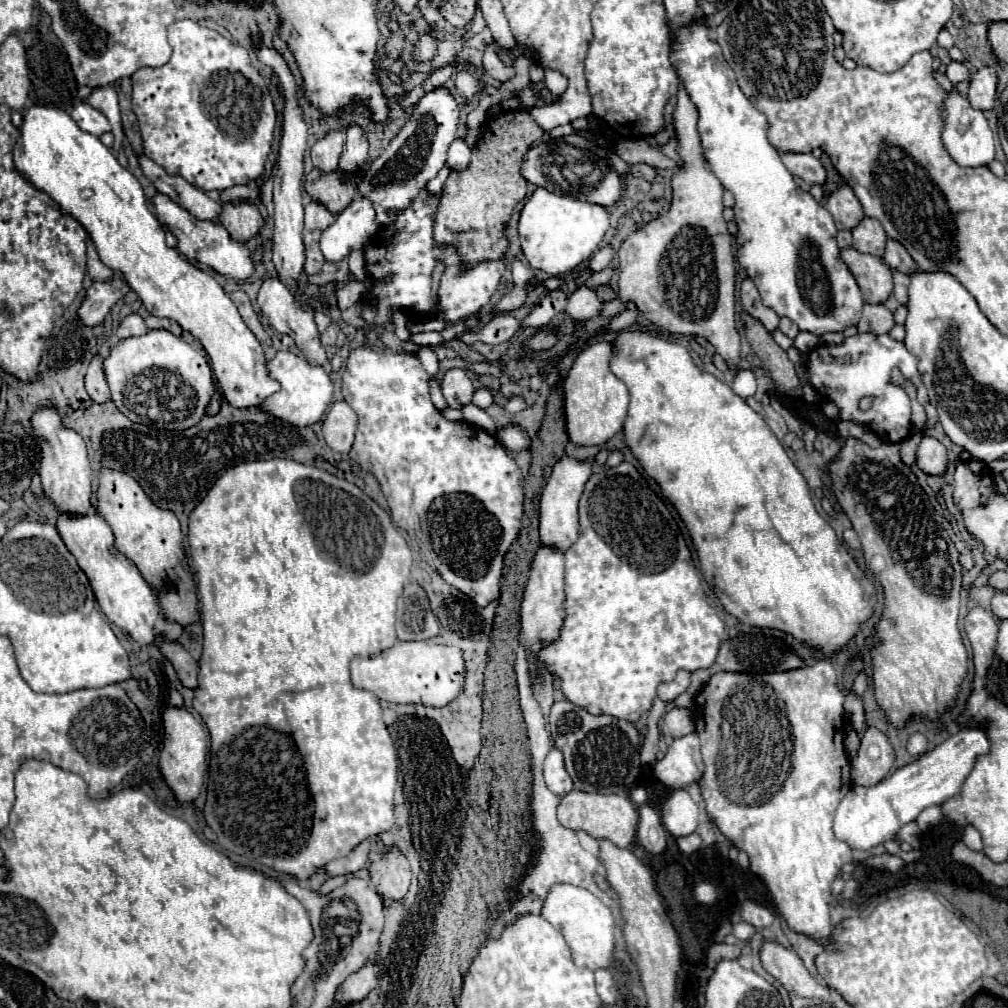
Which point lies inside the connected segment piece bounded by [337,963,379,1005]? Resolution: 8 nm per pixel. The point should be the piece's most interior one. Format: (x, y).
(359, 984)

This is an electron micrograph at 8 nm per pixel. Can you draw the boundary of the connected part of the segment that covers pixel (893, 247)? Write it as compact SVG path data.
M887 241L887 251L885 251L885 255L883 255L883 261L891 267L891 269L895 269L895 271L899 271L899 273L903 273L903 275L913 275L913 273L917 273L917 265L915 265L915 261L911 259L911 255L907 253L907 249L903 249L903 245L899 245L897 241Z

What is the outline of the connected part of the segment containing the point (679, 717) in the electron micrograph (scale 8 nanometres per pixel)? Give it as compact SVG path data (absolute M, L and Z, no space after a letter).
M677 707L671 709L661 721L661 731L663 731L663 735L669 735L673 739L693 733L695 731L693 711L691 709L677 709Z

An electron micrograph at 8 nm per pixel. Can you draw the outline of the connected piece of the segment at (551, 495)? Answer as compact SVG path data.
M563 455L551 471L551 477L541 495L541 517L539 517L539 531L543 545L555 545L559 551L567 551L577 541L579 517L577 517L577 503L583 493L587 479L591 477L593 467L587 461L577 461L575 457Z

